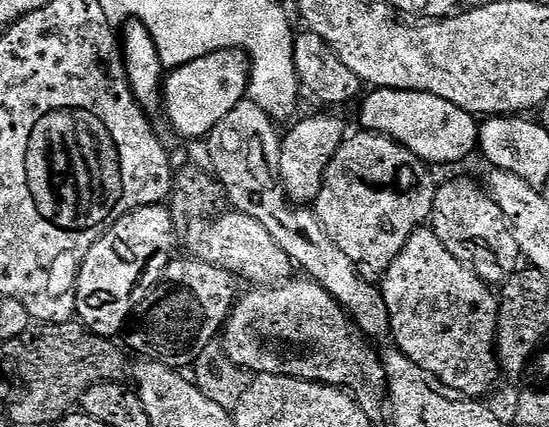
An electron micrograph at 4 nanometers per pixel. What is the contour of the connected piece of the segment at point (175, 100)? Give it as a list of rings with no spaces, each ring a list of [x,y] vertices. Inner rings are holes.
[[[223,49],[214,51],[202,59],[194,59],[182,67],[171,70],[165,76],[162,90],[162,109],[168,112],[168,121],[172,124],[172,129],[180,137],[187,139],[204,139],[208,134],[228,119],[230,111],[238,107],[248,97],[248,84],[252,82],[252,62],[248,60],[248,54],[242,49]]]

